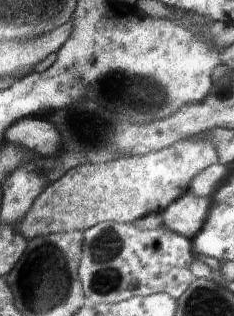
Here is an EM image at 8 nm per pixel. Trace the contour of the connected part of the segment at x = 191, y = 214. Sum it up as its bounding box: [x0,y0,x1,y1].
[161,194,213,239]

